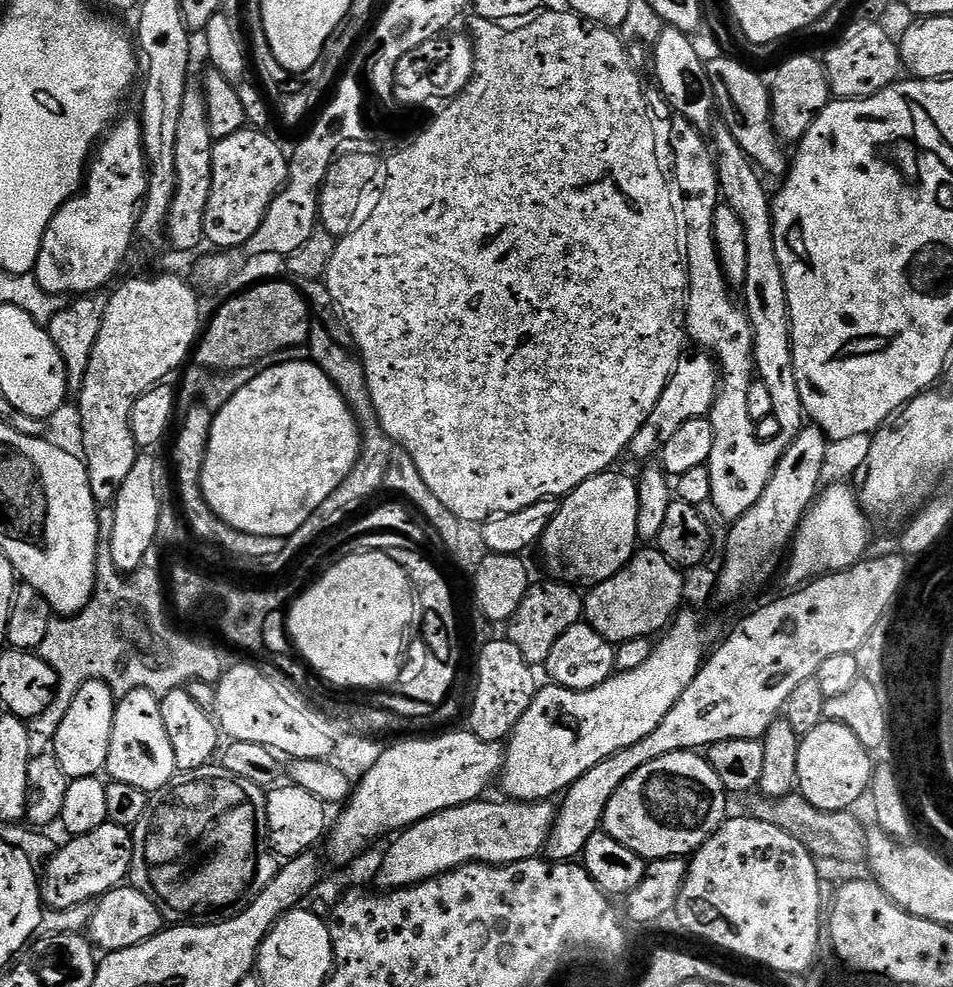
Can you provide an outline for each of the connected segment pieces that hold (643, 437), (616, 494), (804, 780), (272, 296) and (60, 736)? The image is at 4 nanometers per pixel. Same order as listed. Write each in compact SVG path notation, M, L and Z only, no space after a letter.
M696 350L693 353L693 356L681 355L670 382L666 382L666 390L662 390L662 398L658 398L658 402L654 406L650 418L646 418L642 430L638 430L638 434L634 434L628 452L636 455L638 459L648 460L651 456L653 459L663 450L664 444L670 442L670 438L674 435L674 430L678 430L678 426L697 418L707 417L711 413L722 373L709 353L703 350Z
M616 471L600 472L597 476L586 478L586 482L559 501L554 518L550 526L546 526L538 545L539 551L544 551L545 566L556 575L553 577L573 586L595 586L606 582L606 578L614 578L614 574L618 574L618 570L625 568L632 560L638 548L637 481Z
M825 720L814 726L800 741L798 750L799 795L809 800L820 812L843 812L865 799L874 773L873 758L853 730L838 721Z
M287 279L284 280L268 280L265 284L256 284L253 288L248 288L245 292L230 297L213 314L212 321L209 324L207 321L206 327L194 348L195 363L199 367L209 368L211 372L233 372L246 366L263 365L265 362L279 357L280 352L287 348L299 349L301 346L307 345L308 331L313 326L308 301L302 298L302 294L296 289L295 283L289 282Z
M100 680L87 681L74 694L50 747L51 755L55 756L58 766L62 766L69 781L87 776L100 776L107 769L116 702L117 697Z

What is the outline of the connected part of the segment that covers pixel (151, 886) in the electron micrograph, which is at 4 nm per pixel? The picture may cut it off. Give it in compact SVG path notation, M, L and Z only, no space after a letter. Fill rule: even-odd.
M205 766L189 772L177 771L172 780L166 782L166 786L162 786L158 791L149 795L148 805L142 813L142 818L138 818L136 827L131 829L132 868L128 872L131 887L137 888L142 894L146 894L146 898L150 898L150 902L154 902L154 906L158 906L158 910L164 915L165 921L172 926L204 922L209 918L227 918L239 912L252 897L264 889L266 882L270 882L270 878L274 878L278 867L277 857L268 847L268 834L264 823L265 795L265 789L258 787L254 782L246 782L246 778L238 778L238 774L230 774L230 770L219 766Z

